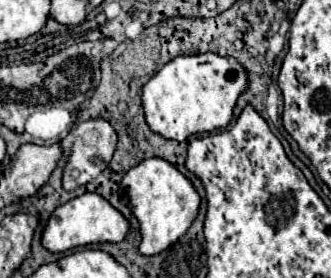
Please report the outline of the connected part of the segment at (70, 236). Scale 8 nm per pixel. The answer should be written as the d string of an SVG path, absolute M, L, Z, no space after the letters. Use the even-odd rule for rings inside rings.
M86 192L54 210L50 216L44 234L42 244L50 252L66 252L70 248L88 246L88 244L100 244L100 242L122 242L124 236L130 232L128 220L100 194Z

